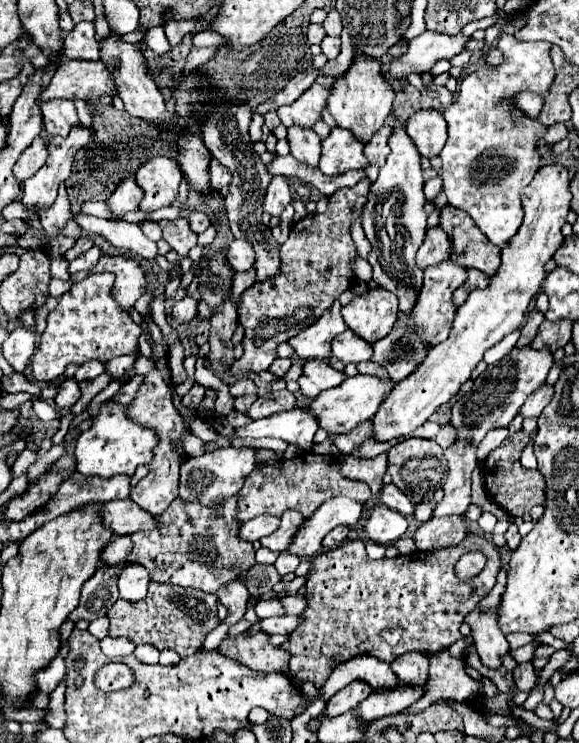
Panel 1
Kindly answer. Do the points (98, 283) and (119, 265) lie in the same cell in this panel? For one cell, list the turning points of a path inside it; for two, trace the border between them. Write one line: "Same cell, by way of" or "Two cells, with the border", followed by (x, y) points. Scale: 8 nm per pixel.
Two cells, with the border (74, 283), (80, 282), (94, 273), (113, 273), (113, 298), (115, 298), (123, 310), (129, 312)

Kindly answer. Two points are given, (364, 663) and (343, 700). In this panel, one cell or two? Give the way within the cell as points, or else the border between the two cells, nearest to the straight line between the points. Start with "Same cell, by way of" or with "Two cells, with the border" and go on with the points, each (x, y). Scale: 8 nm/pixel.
Two cells, with the border (337, 692), (345, 688), (353, 680), (363, 680), (363, 682), (367, 682), (375, 690)

